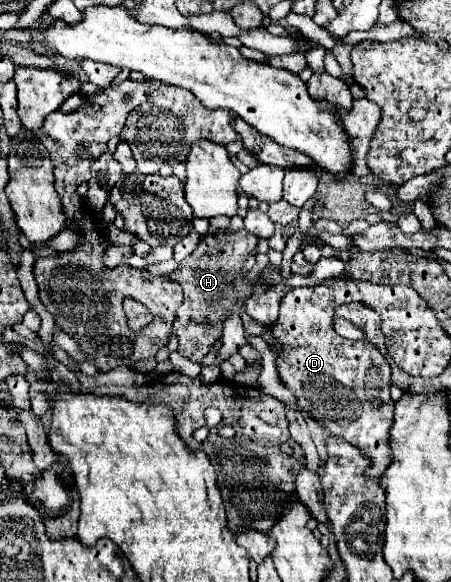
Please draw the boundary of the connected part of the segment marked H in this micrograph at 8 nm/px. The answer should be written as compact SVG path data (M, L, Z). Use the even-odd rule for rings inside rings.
M245 229L235 232L233 234L223 233L223 231L217 231L215 235L205 235L199 243L199 247L189 255L185 257L181 263L179 263L179 269L173 271L169 277L173 281L179 281L179 285L183 287L183 303L181 307L177 309L177 319L173 323L173 331L179 339L179 353L187 359L191 359L193 363L201 363L201 359L209 353L209 347L213 345L215 339L221 337L221 327L223 327L223 319L225 315L231 315L231 313L241 313L241 309L233 303L233 301L243 301L243 293L249 297L251 295L251 287L247 285L247 289L243 291L243 275L241 271L245 269L245 261L247 257L255 256L255 245L258 244L258 238L250 234Z

